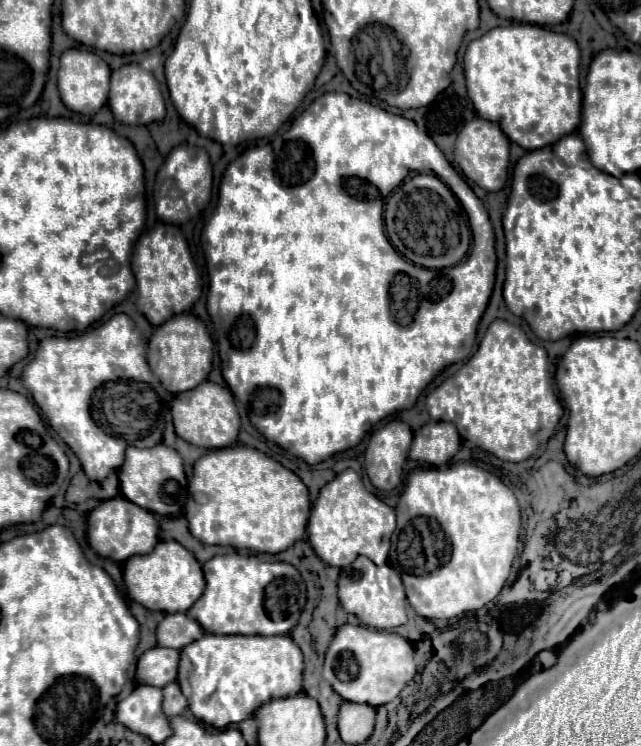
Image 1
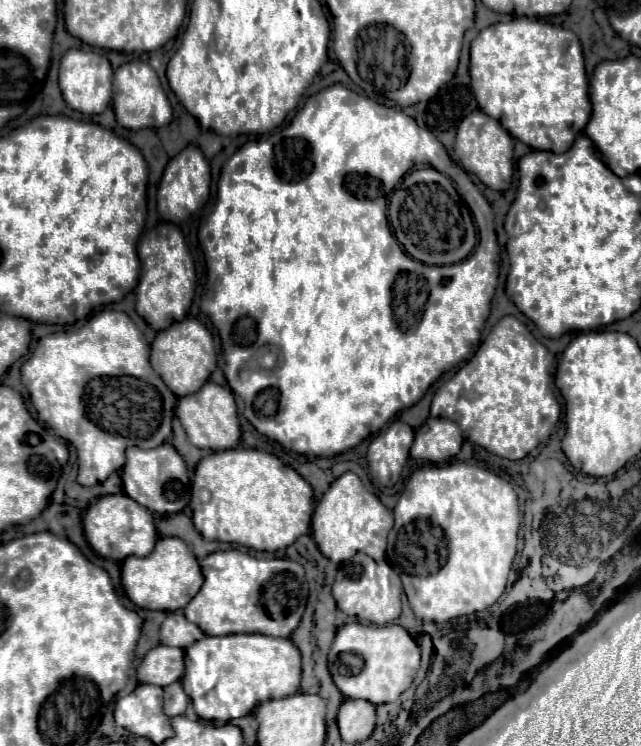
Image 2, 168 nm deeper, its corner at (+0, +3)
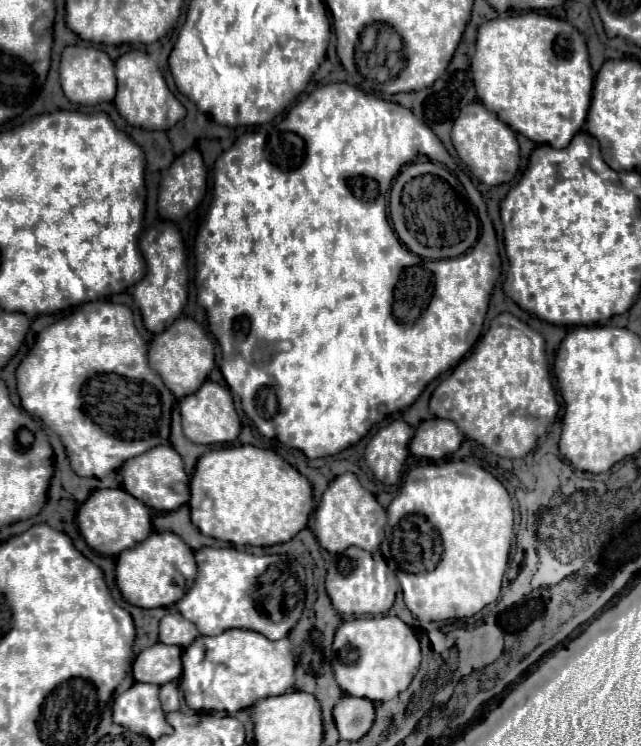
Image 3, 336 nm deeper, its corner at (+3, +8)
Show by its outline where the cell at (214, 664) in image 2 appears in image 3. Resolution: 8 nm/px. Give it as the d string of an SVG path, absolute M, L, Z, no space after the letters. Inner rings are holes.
M227 629L225 633L215 635L215 637L197 637L197 641L193 641L193 645L189 645L185 649L185 653L183 653L183 679L181 679L179 687L183 689L185 701L191 709L235 713L239 709L251 707L259 699L291 691L293 683L295 683L293 671L295 671L295 659L291 653L289 639L271 641L257 631Z

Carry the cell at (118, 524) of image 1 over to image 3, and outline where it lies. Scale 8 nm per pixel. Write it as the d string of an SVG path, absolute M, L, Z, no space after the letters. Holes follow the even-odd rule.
M123 489L93 491L89 499L79 507L77 525L87 545L93 547L97 553L109 555L109 557L119 555L123 549L131 549L153 531L149 509L141 505L141 501L137 501L133 495L125 493Z

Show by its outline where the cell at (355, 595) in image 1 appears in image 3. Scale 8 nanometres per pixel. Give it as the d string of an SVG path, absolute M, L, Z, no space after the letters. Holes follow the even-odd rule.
M357 547L345 549L341 555L337 555L337 561L327 569L325 577L325 589L333 603L333 607L343 615L381 615L387 613L393 605L393 595L381 597L375 591L377 581L373 573L373 557Z

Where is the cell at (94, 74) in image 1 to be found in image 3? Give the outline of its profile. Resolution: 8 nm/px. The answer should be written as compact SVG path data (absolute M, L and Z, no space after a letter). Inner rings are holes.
M69 45L61 53L61 65L59 65L59 79L63 93L69 101L79 105L95 105L103 101L113 101L117 79L115 79L115 63L109 59L109 55L101 49L93 49L91 46Z

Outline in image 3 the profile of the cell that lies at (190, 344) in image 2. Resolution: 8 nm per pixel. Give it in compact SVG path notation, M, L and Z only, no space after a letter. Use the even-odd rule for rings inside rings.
M189 317L177 319L169 329L165 329L165 333L155 335L149 345L151 369L159 373L165 385L169 385L169 391L179 399L189 393L195 393L207 381L207 375L213 369L213 357L215 355L213 355L211 339L205 335L203 327Z

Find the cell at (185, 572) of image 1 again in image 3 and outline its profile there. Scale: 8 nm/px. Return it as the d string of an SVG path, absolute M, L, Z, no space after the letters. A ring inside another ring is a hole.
M151 533L141 545L125 549L117 559L117 587L123 599L143 609L175 605L193 585L195 573L193 551L175 533Z

